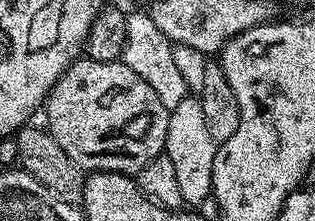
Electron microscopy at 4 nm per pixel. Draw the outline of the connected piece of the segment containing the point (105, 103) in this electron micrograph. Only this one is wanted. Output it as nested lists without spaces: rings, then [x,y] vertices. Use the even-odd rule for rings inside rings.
[[[87,58],[75,60],[62,73],[42,108],[42,112],[48,115],[46,131],[85,173],[117,172],[130,177],[135,177],[137,172],[141,172],[164,152],[169,111],[166,106],[162,106],[154,89],[147,82],[142,82],[142,78],[138,78],[130,66],[120,60],[98,62]]]

